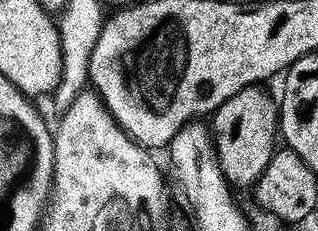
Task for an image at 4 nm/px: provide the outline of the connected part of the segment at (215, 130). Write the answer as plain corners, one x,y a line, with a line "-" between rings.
261,85
244,87
240,92
236,92
236,96
232,96
227,102
220,104
212,115
212,135
219,166
226,181
234,188
237,186
253,187
276,149
274,138
276,142
280,134
280,110
275,99
273,102
262,89

